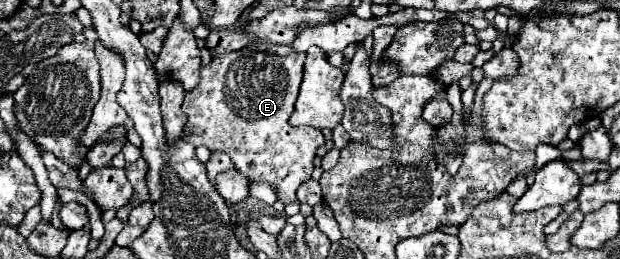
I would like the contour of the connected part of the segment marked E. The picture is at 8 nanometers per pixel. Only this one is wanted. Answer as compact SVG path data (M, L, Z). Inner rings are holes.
M249 44L235 52L225 52L213 58L211 66L201 68L199 84L185 94L183 112L187 124L183 128L183 140L193 146L207 146L211 152L225 152L235 168L251 182L265 182L277 192L277 200L283 204L297 202L297 188L311 178L313 158L319 146L325 144L321 130L313 126L291 126L289 118L295 110L299 84L303 78L305 54L295 52L287 44Z

